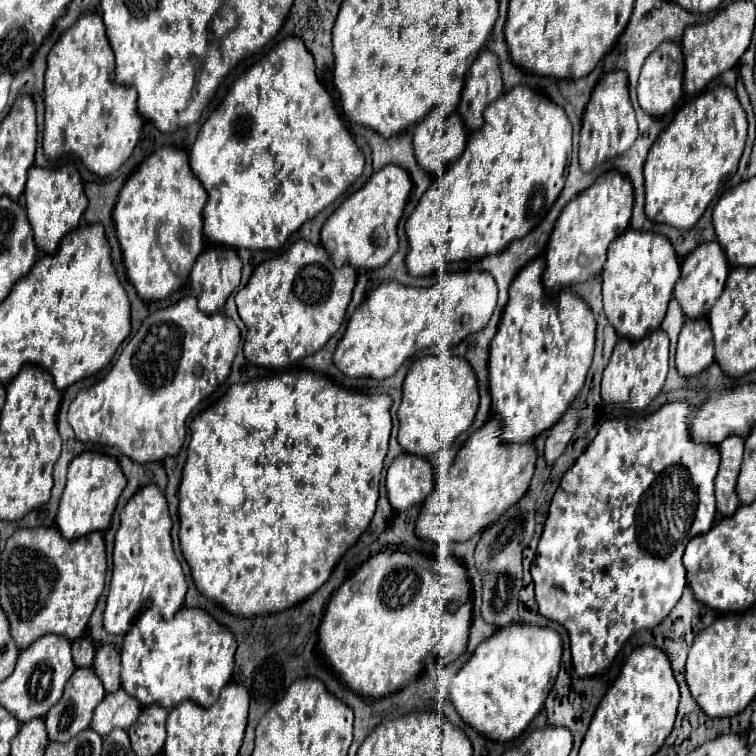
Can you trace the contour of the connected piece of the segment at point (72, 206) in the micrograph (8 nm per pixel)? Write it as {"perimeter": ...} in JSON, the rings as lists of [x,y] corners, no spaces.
{"perimeter":[[[65,164],[59,168],[33,166],[29,170],[27,184],[25,184],[25,200],[27,200],[27,218],[33,230],[35,244],[47,254],[57,252],[61,238],[79,224],[79,218],[87,208],[87,196],[83,192],[83,182],[73,164]]]}

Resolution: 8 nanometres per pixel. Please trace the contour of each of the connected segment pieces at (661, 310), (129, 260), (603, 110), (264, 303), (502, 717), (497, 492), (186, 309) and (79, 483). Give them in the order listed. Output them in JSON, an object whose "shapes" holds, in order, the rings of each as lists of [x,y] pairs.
{"shapes":[[[[629,228],[609,246],[601,276],[607,320],[621,338],[641,340],[645,334],[657,330],[665,318],[673,286],[679,278],[679,260],[665,236]]],[[[173,146],[157,148],[125,182],[113,208],[113,222],[127,276],[141,300],[165,300],[189,278],[189,270],[205,244],[201,232],[205,202],[205,188],[191,172],[187,152]]],[[[613,70],[597,82],[583,114],[581,142],[579,142],[581,170],[591,172],[595,166],[603,164],[605,160],[625,154],[633,146],[635,138],[637,138],[637,120],[635,120],[635,110],[629,100],[627,74],[623,70]]],[[[297,240],[285,254],[261,262],[245,288],[235,296],[237,310],[245,322],[245,358],[255,366],[287,368],[303,356],[321,350],[341,328],[355,288],[351,266],[335,268],[321,246]]],[[[511,624],[505,630],[497,630],[491,638],[481,642],[477,650],[471,654],[469,662],[459,668],[449,684],[449,698],[457,710],[457,714],[479,734],[495,740],[507,742],[525,732],[529,722],[539,714],[545,704],[549,690],[559,674],[561,666],[561,638],[551,628],[529,626],[529,624]]],[[[491,416],[489,422],[473,432],[463,444],[453,466],[449,468],[447,482],[440,482],[434,474],[433,492],[421,506],[415,522],[415,534],[421,540],[431,540],[437,544],[465,542],[493,524],[527,492],[535,470],[537,450],[533,444],[507,444],[499,440],[499,434],[501,422],[497,416]]],[[[187,296],[169,308],[161,308],[147,316],[139,332],[127,342],[113,368],[95,386],[81,390],[69,408],[69,424],[81,442],[99,442],[119,448],[133,462],[147,464],[179,454],[185,442],[185,422],[191,410],[207,398],[231,372],[233,358],[239,348],[239,328],[223,312],[205,314],[197,306],[197,298]]],[[[83,452],[69,464],[67,486],[61,496],[59,512],[55,518],[57,530],[65,540],[77,540],[89,532],[105,532],[109,528],[111,516],[117,506],[117,498],[121,496],[127,480],[121,472],[121,466],[115,458],[99,452]]]]}

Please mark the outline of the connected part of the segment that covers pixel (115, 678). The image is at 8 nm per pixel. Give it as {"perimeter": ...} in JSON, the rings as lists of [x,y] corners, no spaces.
{"perimeter":[[[103,644],[97,648],[93,670],[101,678],[107,692],[115,692],[121,688],[121,654],[113,644]]]}

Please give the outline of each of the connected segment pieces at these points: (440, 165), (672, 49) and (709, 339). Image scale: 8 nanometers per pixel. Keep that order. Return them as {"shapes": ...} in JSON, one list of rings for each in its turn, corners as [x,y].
{"shapes":[[[[434,109],[417,124],[415,134],[413,134],[413,148],[415,148],[417,164],[429,174],[443,174],[463,154],[465,142],[467,142],[467,130],[461,122],[461,116],[455,112],[441,120],[438,110]]],[[[663,42],[649,58],[645,60],[645,66],[641,68],[639,84],[637,84],[637,100],[639,106],[649,114],[649,116],[663,116],[683,96],[683,72],[685,72],[685,62],[683,62],[683,52],[681,46],[675,42]]],[[[705,318],[685,320],[675,362],[681,376],[697,376],[713,364],[713,334]]]]}

